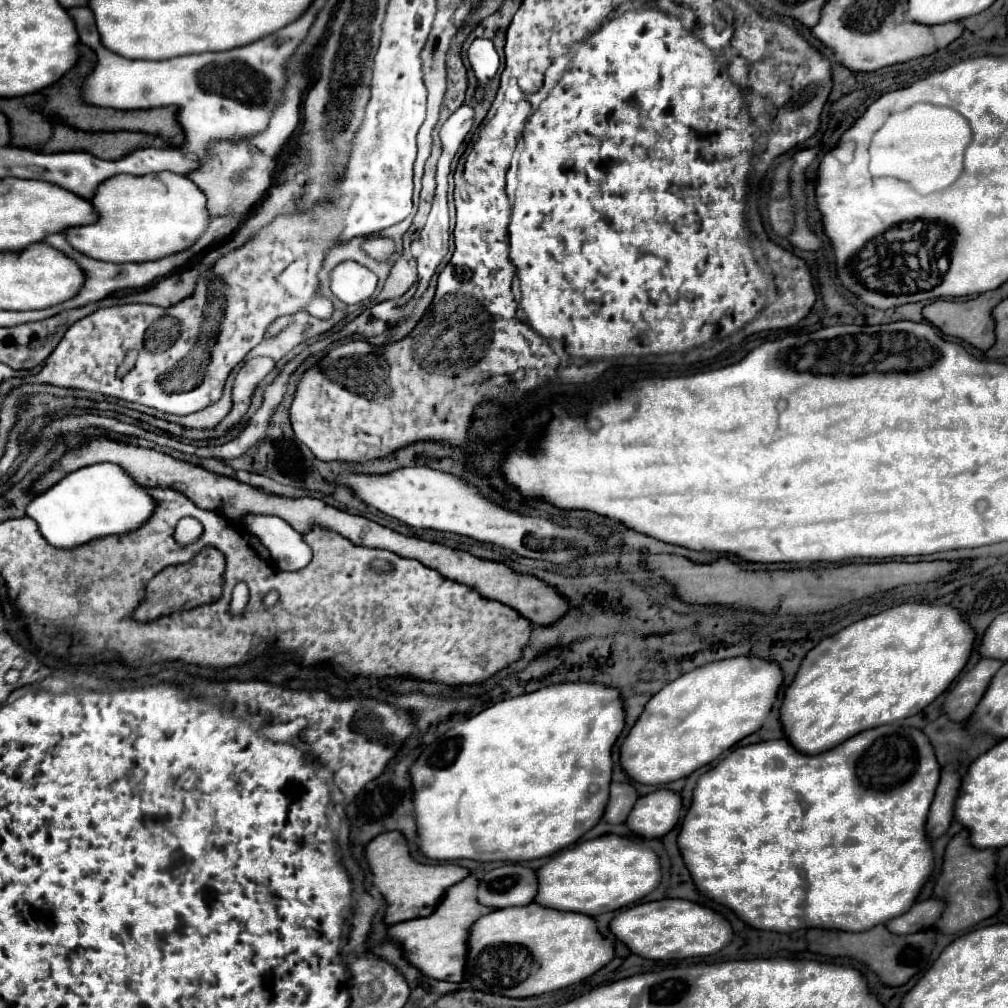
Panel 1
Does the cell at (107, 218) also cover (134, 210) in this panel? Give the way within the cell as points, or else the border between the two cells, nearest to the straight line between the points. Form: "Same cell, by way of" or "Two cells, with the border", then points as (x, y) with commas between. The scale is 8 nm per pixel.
Same cell, by way of (120, 214)

